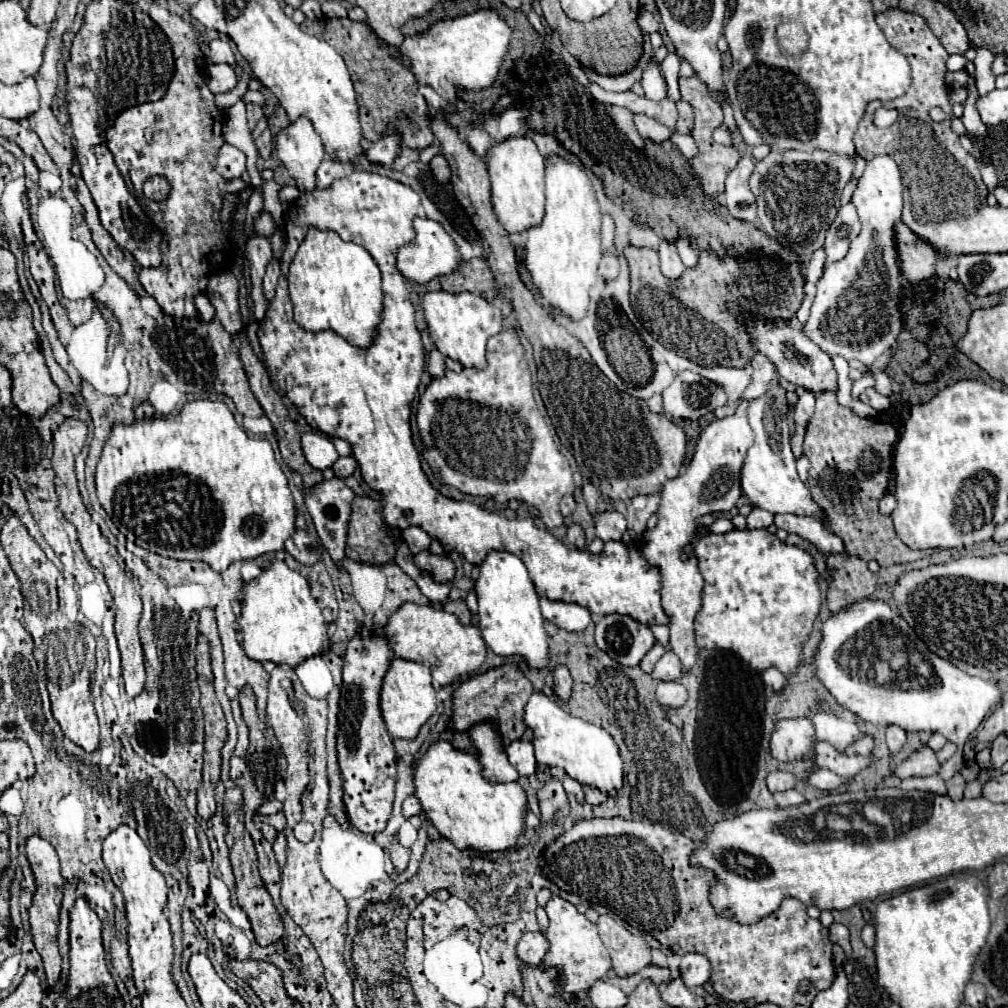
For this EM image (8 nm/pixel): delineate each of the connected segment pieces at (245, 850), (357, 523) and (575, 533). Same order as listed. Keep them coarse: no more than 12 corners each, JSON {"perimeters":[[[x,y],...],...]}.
{"perimeters":[[[227,789],[223,817],[233,837],[235,895],[267,947],[283,935],[243,827],[241,795]],[[353,499],[345,555],[385,565],[395,545],[381,503]],[[569,525],[567,541],[585,547],[585,533],[579,525]]]}

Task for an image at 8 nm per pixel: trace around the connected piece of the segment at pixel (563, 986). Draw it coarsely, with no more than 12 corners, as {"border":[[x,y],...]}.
{"border":[[553,897],[545,911],[557,993],[589,991],[611,969],[597,927]]}

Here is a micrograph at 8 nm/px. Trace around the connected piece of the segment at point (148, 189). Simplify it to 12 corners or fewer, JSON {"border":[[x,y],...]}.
{"border":[[153,175],[145,181],[147,199],[163,201],[171,193],[165,175]]}

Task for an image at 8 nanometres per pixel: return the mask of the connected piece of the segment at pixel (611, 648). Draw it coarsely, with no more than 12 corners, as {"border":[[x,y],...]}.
{"border":[[627,615],[595,625],[595,643],[633,667],[655,645],[647,625]]}

